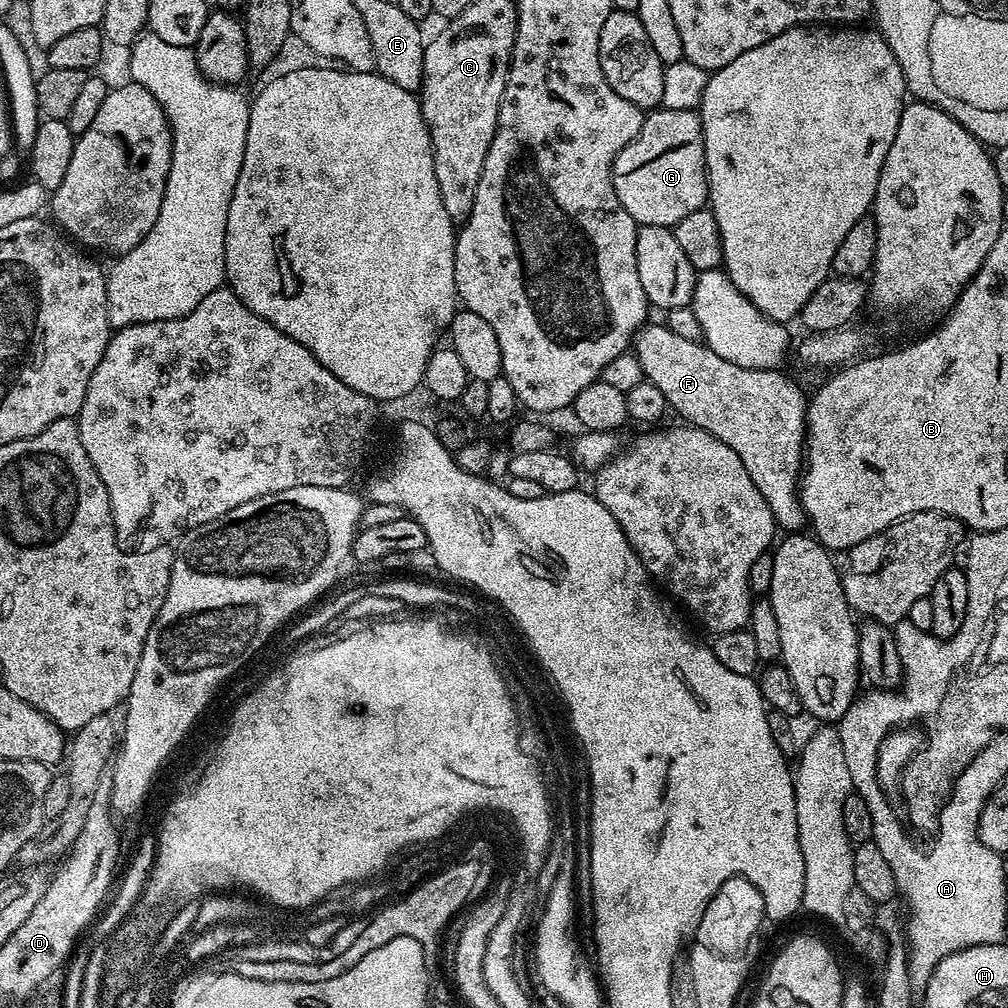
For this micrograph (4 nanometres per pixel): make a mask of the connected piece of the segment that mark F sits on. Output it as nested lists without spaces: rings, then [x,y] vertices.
[[[645,323],[634,337],[634,351],[644,371],[644,378],[654,382],[662,394],[666,394],[669,409],[680,416],[685,416],[687,423],[693,428],[701,428],[714,434],[738,458],[742,458],[742,466],[746,466],[746,474],[750,474],[750,482],[758,486],[758,494],[766,498],[766,506],[774,514],[777,525],[785,533],[796,534],[805,527],[804,507],[800,504],[798,481],[802,475],[802,457],[806,447],[806,429],[808,426],[808,400],[806,392],[799,388],[780,370],[767,368],[747,368],[734,362],[726,362],[726,358],[718,358],[714,350],[700,340],[678,338],[663,323]]]

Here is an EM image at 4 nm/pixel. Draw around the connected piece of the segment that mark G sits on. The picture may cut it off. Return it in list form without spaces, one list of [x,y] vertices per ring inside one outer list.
[[[663,106],[649,111],[636,138],[616,155],[612,163],[612,181],[618,202],[635,218],[637,225],[653,224],[672,228],[686,214],[708,204],[708,167],[704,161],[704,131],[693,110],[670,110]]]

